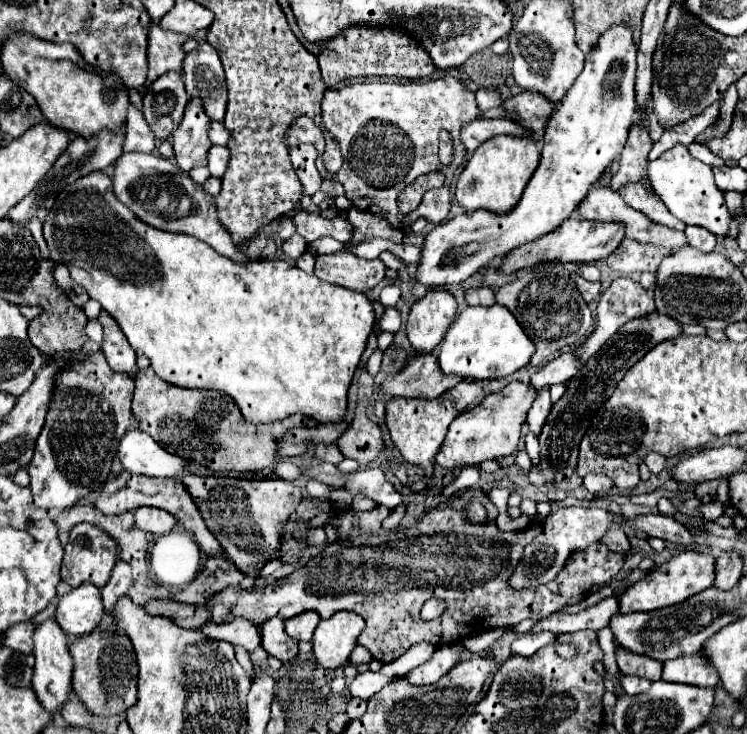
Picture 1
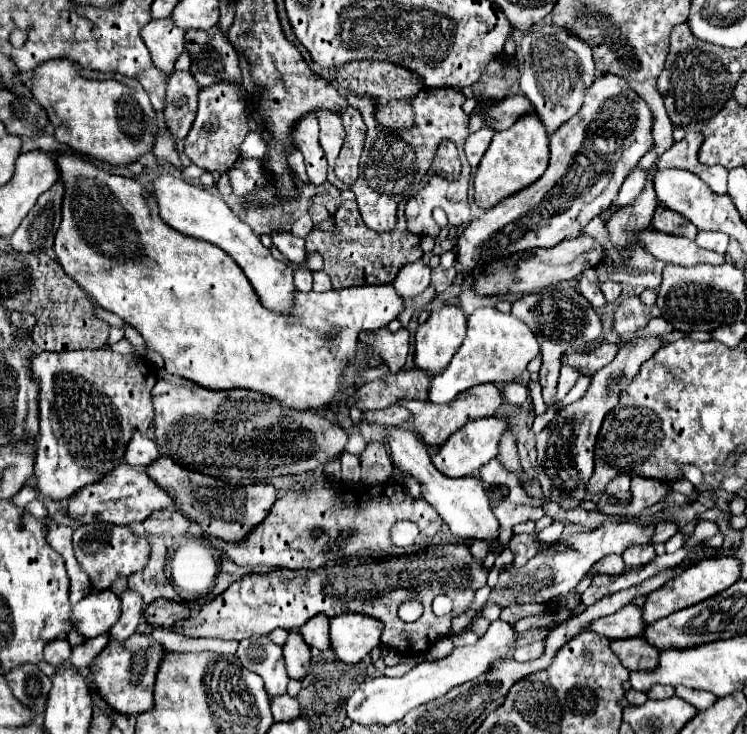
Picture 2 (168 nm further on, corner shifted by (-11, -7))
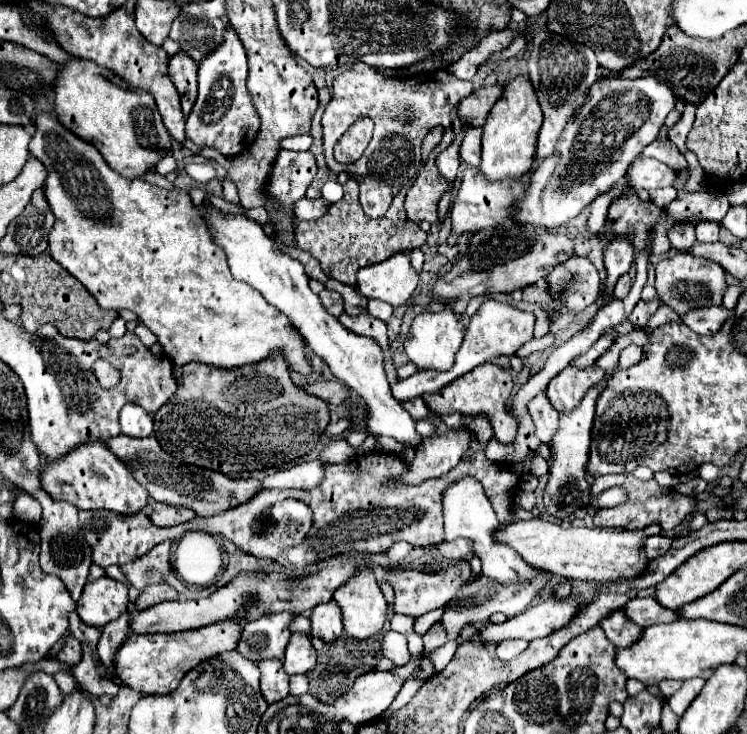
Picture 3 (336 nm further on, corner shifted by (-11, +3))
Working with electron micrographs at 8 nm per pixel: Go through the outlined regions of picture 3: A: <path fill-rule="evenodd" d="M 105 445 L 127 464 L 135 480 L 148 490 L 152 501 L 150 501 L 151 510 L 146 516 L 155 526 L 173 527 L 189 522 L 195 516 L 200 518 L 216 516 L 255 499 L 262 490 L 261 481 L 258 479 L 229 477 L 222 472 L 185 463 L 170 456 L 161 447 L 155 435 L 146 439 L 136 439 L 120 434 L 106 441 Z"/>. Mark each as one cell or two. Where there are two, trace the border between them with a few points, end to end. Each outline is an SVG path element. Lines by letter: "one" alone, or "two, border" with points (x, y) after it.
A: two, border (152, 500), (164, 501), (173, 505), (183, 505), (196, 515)

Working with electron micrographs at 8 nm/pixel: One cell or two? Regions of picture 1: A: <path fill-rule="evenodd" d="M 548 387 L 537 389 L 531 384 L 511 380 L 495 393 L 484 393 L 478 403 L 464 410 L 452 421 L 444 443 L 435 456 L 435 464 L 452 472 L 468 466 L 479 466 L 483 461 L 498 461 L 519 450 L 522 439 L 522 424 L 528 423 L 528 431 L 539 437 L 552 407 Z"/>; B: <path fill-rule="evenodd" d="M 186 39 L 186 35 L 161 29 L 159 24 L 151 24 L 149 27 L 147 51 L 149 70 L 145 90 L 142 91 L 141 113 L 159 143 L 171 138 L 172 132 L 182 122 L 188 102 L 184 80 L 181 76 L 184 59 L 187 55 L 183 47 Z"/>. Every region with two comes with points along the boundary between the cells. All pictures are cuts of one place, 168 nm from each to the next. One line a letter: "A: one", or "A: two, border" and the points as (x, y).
A: two, border (538, 389), (537, 395), (528, 407), (526, 420)
B: two, border (180, 74), (173, 70), (168, 71), (145, 86)

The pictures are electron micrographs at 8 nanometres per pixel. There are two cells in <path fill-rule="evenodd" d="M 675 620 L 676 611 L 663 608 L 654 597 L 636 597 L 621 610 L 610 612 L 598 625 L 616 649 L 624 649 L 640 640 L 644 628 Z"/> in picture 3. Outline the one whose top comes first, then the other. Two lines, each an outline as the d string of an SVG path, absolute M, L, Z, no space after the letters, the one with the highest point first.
M654 597L632 598L622 609L628 620L643 629L678 620L676 611L663 608Z
M623 609L610 612L598 625L616 649L629 648L643 636L644 629L628 620Z

